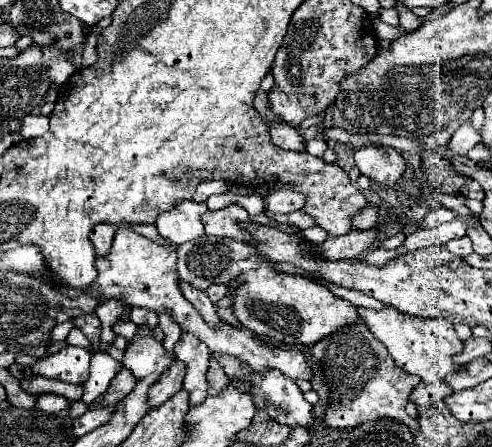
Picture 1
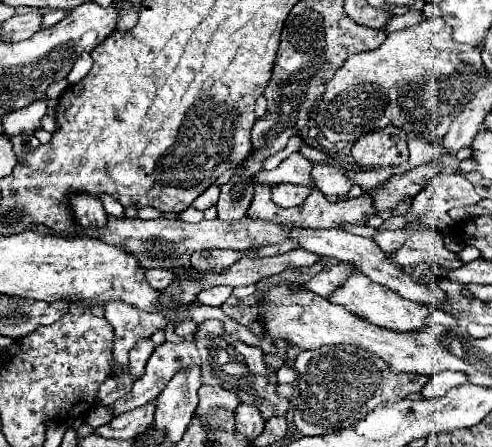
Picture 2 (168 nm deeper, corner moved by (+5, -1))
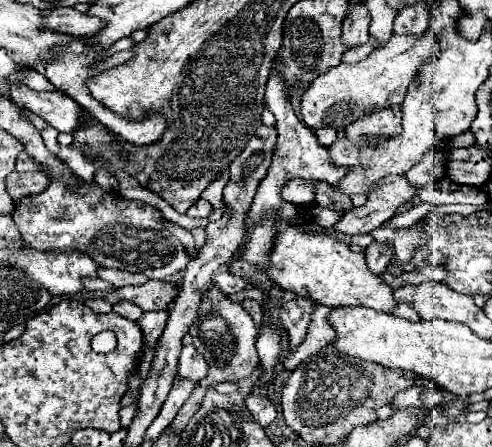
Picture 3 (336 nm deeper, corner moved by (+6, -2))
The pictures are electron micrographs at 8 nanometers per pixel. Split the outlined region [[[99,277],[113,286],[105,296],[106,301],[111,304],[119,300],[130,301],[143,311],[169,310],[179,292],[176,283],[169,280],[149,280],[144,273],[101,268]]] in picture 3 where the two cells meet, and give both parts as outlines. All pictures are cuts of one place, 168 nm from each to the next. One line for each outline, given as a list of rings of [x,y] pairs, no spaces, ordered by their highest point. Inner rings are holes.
[[[111,268],[99,269],[99,277],[110,283],[110,285],[113,286],[113,289],[131,285],[142,285],[148,280],[144,273],[129,273],[129,271]]]
[[[148,279],[142,285],[111,289],[105,299],[111,304],[119,300],[130,301],[143,311],[164,311],[169,310],[178,292],[178,285],[174,282]]]

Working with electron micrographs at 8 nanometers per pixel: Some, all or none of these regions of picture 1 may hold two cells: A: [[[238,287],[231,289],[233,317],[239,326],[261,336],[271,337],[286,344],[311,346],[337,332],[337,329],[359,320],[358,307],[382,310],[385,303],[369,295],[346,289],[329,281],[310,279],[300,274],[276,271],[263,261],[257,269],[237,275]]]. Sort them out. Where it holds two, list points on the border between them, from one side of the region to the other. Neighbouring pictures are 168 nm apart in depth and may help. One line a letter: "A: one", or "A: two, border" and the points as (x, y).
A: two, border (318, 281), (325, 284), (337, 296), (349, 300), (357, 307)

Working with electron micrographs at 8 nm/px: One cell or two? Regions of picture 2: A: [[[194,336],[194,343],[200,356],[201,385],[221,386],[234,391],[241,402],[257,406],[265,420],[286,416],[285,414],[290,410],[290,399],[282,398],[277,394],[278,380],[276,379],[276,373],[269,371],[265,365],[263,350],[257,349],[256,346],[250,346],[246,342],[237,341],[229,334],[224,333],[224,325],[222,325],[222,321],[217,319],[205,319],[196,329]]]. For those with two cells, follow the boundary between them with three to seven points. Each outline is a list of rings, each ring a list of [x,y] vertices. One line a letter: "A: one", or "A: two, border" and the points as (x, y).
A: one

